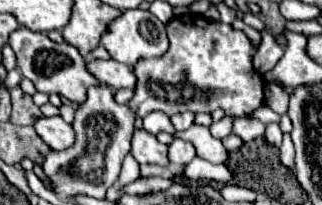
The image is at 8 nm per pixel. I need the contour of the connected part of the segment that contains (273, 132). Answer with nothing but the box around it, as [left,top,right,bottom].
[265,123,283,147]

